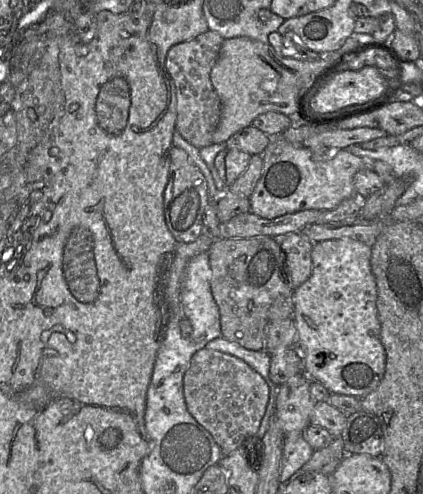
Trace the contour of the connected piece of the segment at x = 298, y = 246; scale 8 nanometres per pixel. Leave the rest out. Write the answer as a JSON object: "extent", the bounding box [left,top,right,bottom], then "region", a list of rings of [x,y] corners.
{"extent":[279,233,314,289],"region":[[[302,233],[287,234],[279,242],[285,254],[284,281],[295,289],[312,274],[311,253],[314,243]]]}

